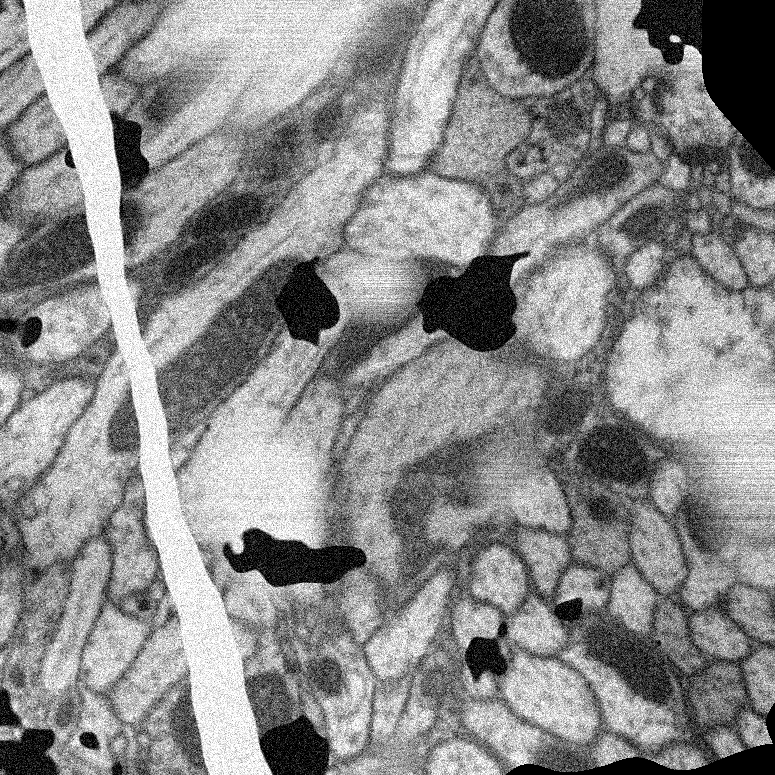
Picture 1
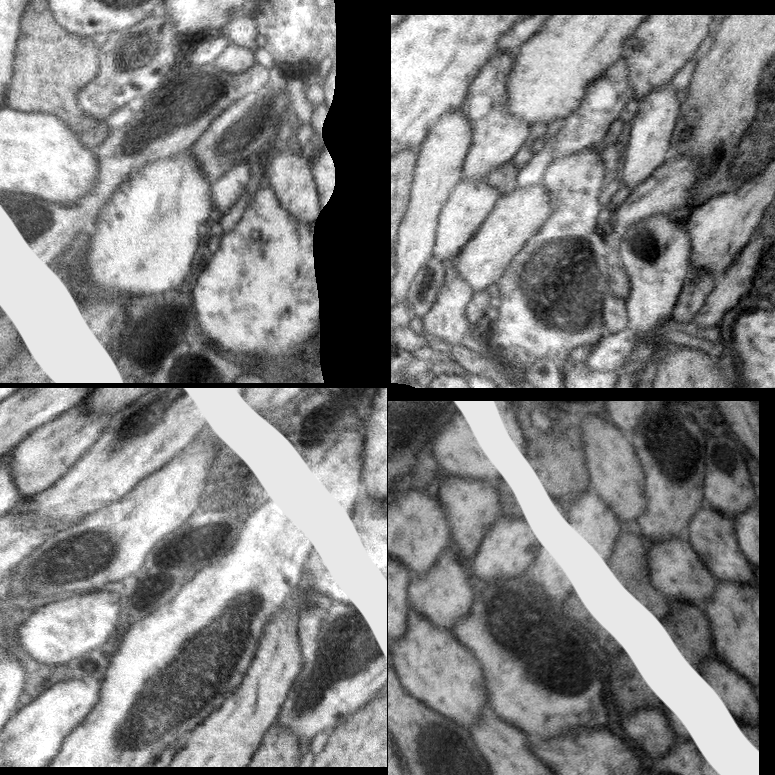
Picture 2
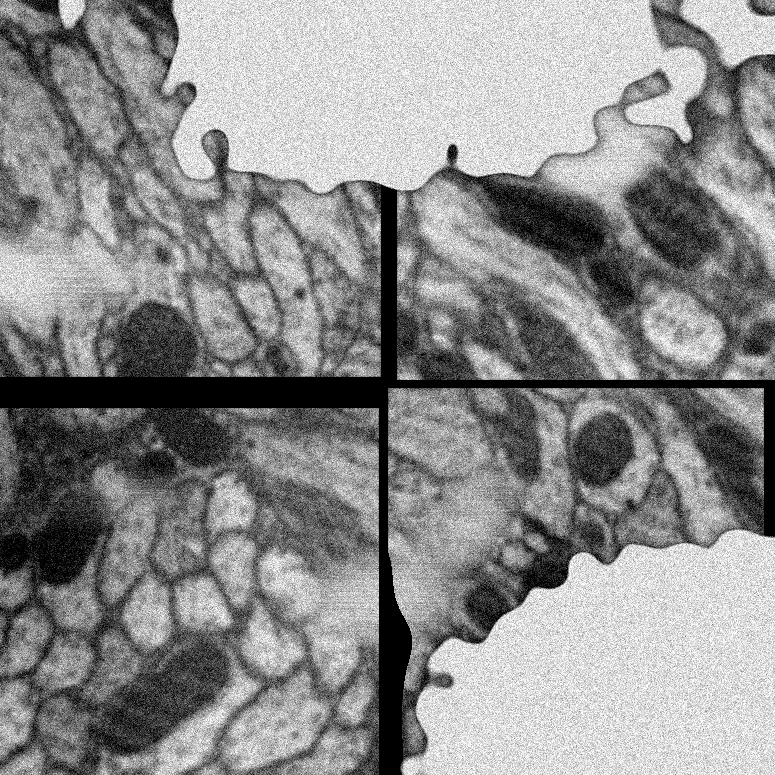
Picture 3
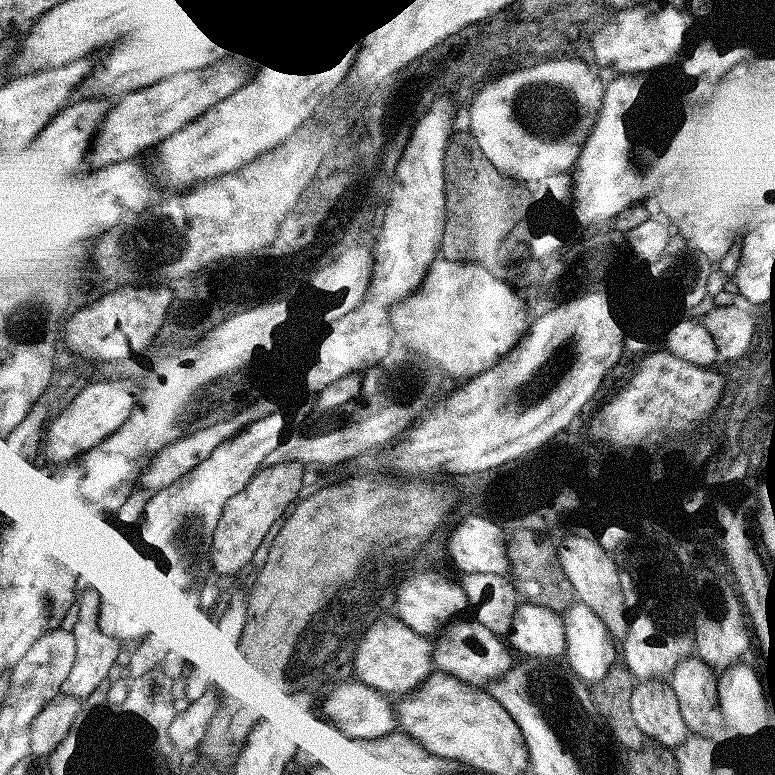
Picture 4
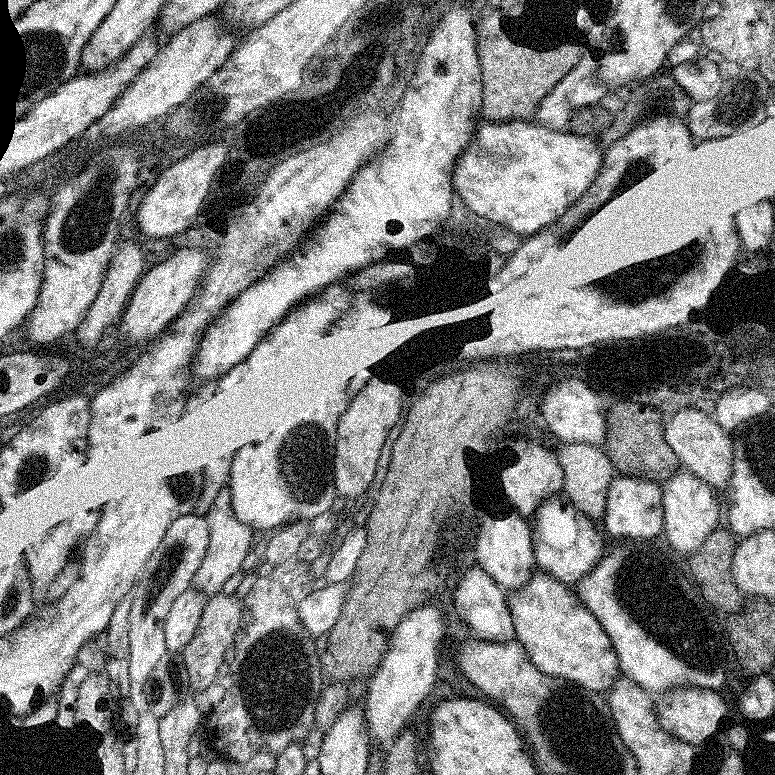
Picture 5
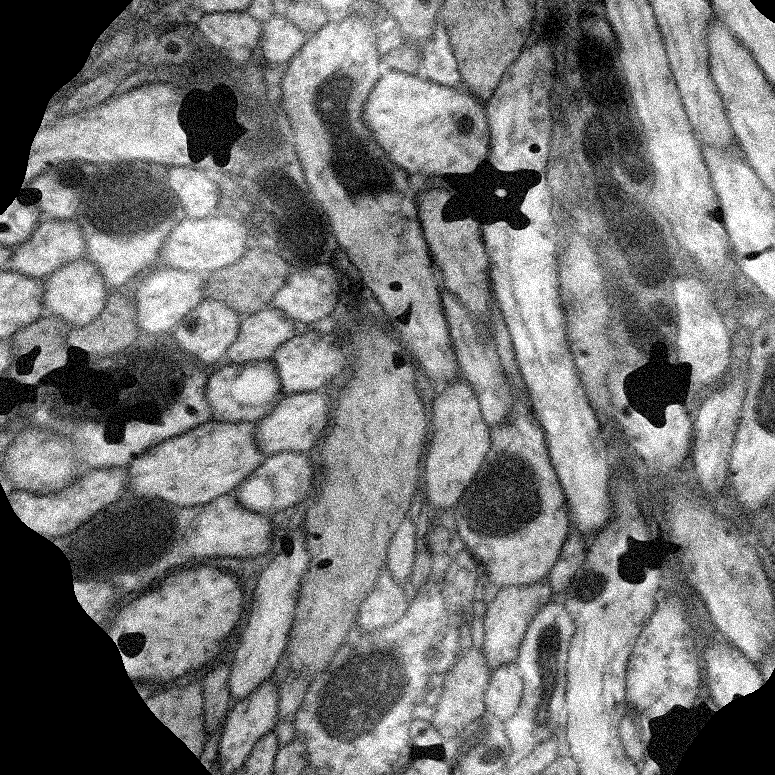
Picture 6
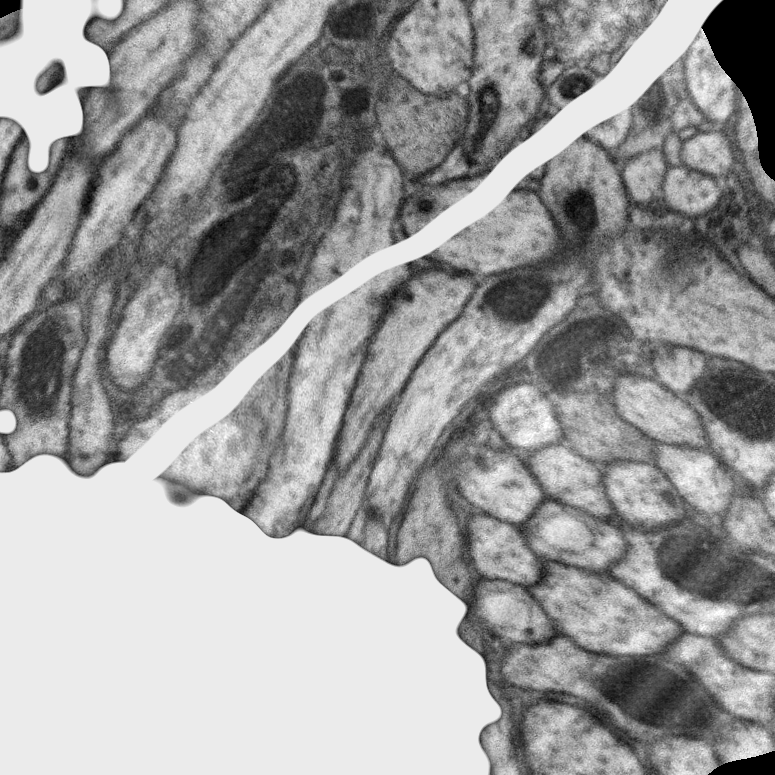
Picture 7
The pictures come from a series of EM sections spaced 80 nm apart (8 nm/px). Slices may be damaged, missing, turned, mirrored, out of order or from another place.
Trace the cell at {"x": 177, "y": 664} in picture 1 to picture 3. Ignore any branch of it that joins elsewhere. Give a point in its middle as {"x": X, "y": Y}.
{"x": 214, "y": 313}

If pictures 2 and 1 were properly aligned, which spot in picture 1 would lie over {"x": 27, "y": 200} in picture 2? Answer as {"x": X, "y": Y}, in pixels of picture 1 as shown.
{"x": 431, "y": 271}

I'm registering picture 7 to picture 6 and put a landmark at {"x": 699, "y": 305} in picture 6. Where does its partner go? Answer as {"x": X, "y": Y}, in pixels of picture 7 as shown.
{"x": 145, "y": 316}

